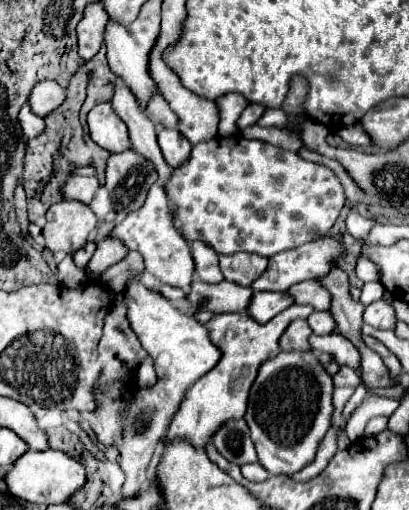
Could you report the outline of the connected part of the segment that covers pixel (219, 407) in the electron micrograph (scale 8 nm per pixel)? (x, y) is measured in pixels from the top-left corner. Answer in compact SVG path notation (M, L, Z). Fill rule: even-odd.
M291 305L283 313L275 315L271 321L265 325L259 325L245 313L223 313L215 315L209 323L209 337L211 341L221 349L223 359L207 373L203 375L197 383L191 385L191 389L185 393L185 399L175 413L171 427L165 435L165 443L171 443L177 437L183 437L187 443L191 443L195 449L207 447L211 443L211 437L215 435L215 429L219 425L231 421L231 419L241 419L247 409L247 397L249 389L257 377L261 361L267 361L271 357L279 355L279 337L283 335L283 329L297 319L303 317L307 319L313 313L311 305Z

